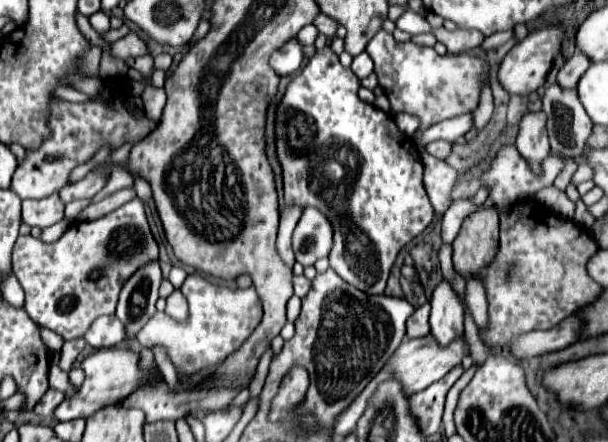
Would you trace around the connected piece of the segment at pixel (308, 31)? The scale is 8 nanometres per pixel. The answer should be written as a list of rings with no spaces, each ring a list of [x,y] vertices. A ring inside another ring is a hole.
[[[309,24],[309,26],[305,26],[305,28],[299,30],[299,34],[295,36],[295,40],[301,42],[303,46],[309,46],[309,44],[315,42],[315,36],[317,36],[317,30],[315,30],[315,26]]]

